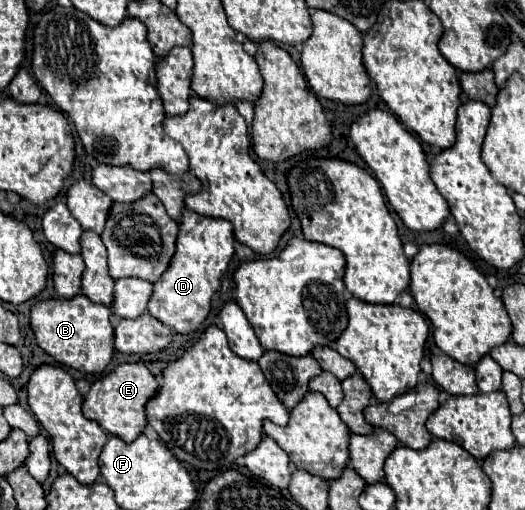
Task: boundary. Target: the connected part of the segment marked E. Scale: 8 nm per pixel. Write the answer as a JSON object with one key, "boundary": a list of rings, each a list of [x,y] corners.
{"boundary":[[[121,364],[111,374],[93,382],[93,386],[91,386],[91,390],[83,402],[83,414],[87,420],[97,422],[111,436],[117,436],[129,444],[139,434],[143,434],[143,428],[147,426],[145,404],[157,392],[159,392],[159,382],[145,368],[145,364]]]}

